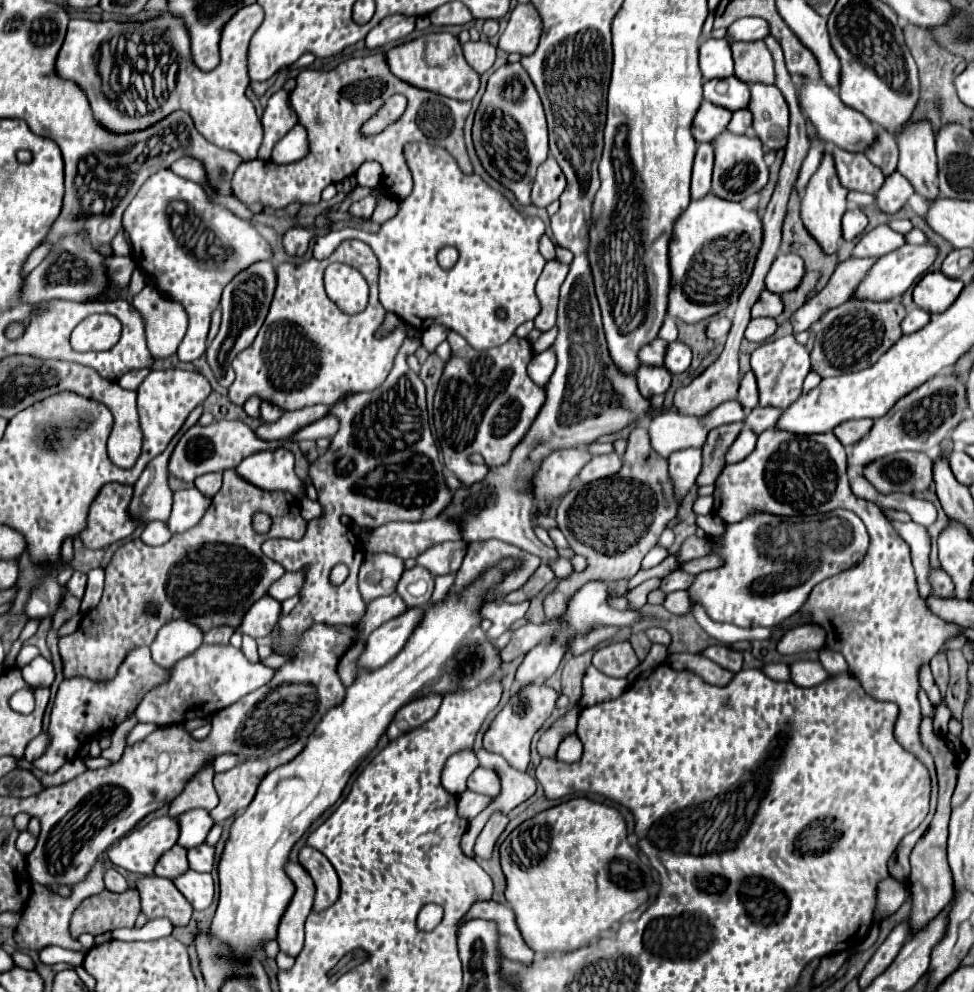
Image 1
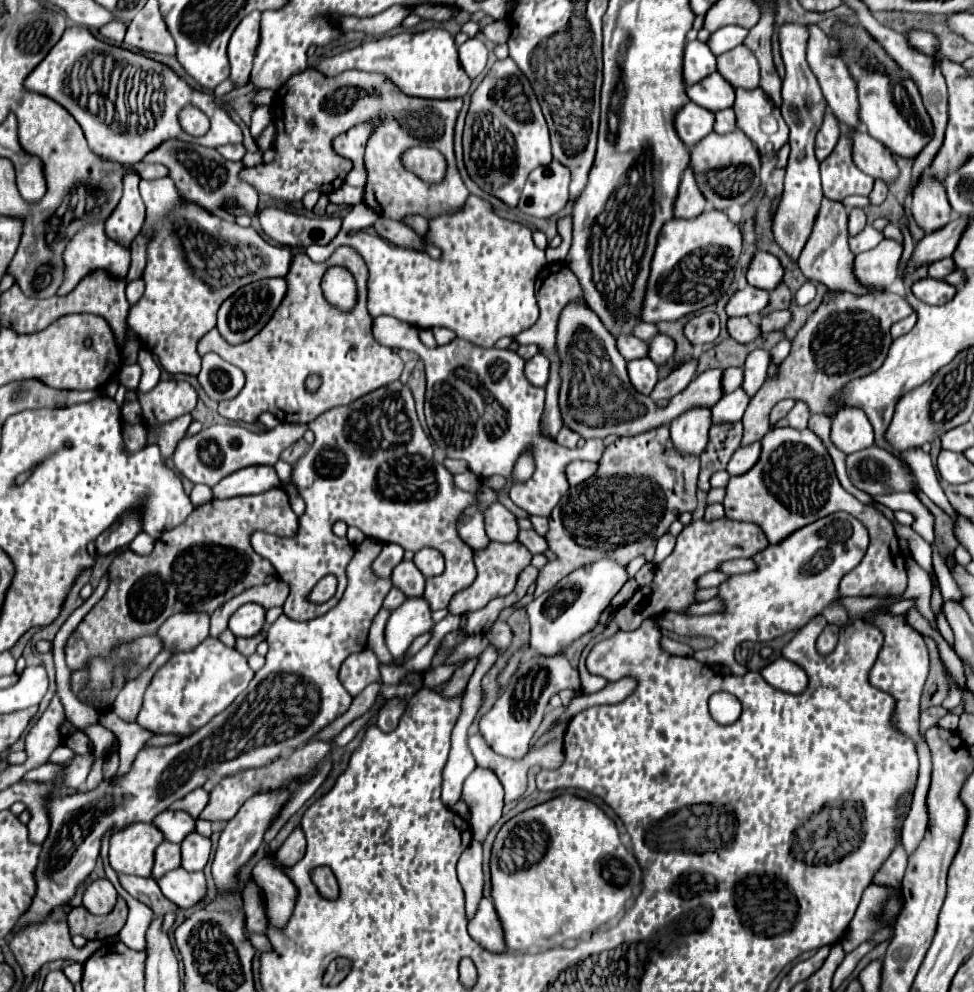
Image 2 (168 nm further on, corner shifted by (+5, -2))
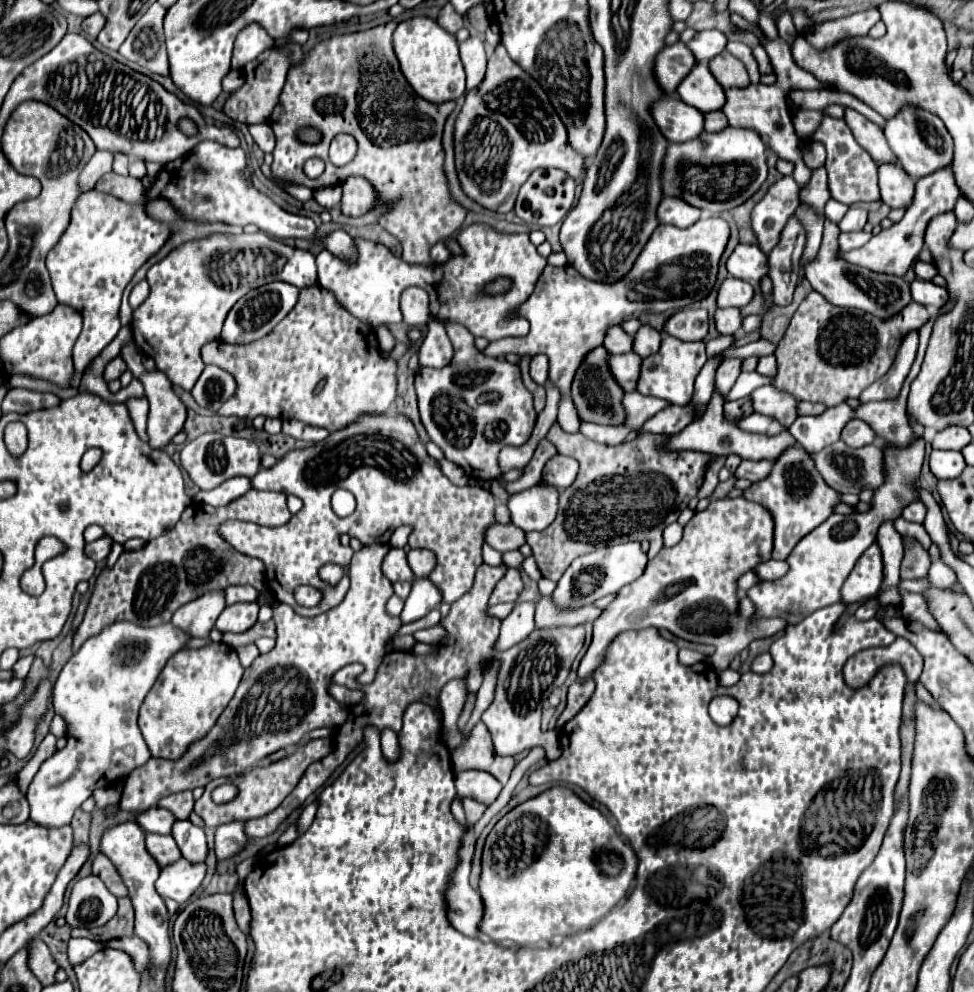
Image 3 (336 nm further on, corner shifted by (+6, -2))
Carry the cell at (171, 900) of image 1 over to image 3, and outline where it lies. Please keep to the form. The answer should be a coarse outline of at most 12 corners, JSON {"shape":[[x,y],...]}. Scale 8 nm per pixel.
{"shape":[[95,856],[93,874],[111,894],[127,896],[121,876],[107,856]]}

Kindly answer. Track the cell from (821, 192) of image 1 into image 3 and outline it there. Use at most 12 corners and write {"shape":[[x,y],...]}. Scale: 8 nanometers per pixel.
{"shape":[[825,220],[805,268],[839,308],[889,320],[911,302],[909,284],[837,258],[839,226]]}

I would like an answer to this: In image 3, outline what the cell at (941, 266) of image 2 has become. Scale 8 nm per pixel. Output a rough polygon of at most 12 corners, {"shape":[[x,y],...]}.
{"shape":[[917,260],[913,264],[917,278],[931,280],[937,274],[933,264]]}

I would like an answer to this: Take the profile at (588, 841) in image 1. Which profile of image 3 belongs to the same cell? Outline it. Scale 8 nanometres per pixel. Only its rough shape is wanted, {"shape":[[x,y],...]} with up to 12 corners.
{"shape":[[549,788],[487,836],[479,930],[517,946],[593,926],[637,858]]}

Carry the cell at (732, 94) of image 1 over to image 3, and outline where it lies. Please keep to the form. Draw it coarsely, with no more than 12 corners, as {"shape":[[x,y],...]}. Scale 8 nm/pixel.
{"shape":[[707,64],[677,86],[685,104],[701,112],[719,110],[725,92]]}

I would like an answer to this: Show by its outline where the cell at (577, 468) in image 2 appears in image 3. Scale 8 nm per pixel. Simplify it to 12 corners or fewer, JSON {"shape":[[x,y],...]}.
{"shape":[[555,454],[543,482],[565,490],[577,478],[577,460]]}

